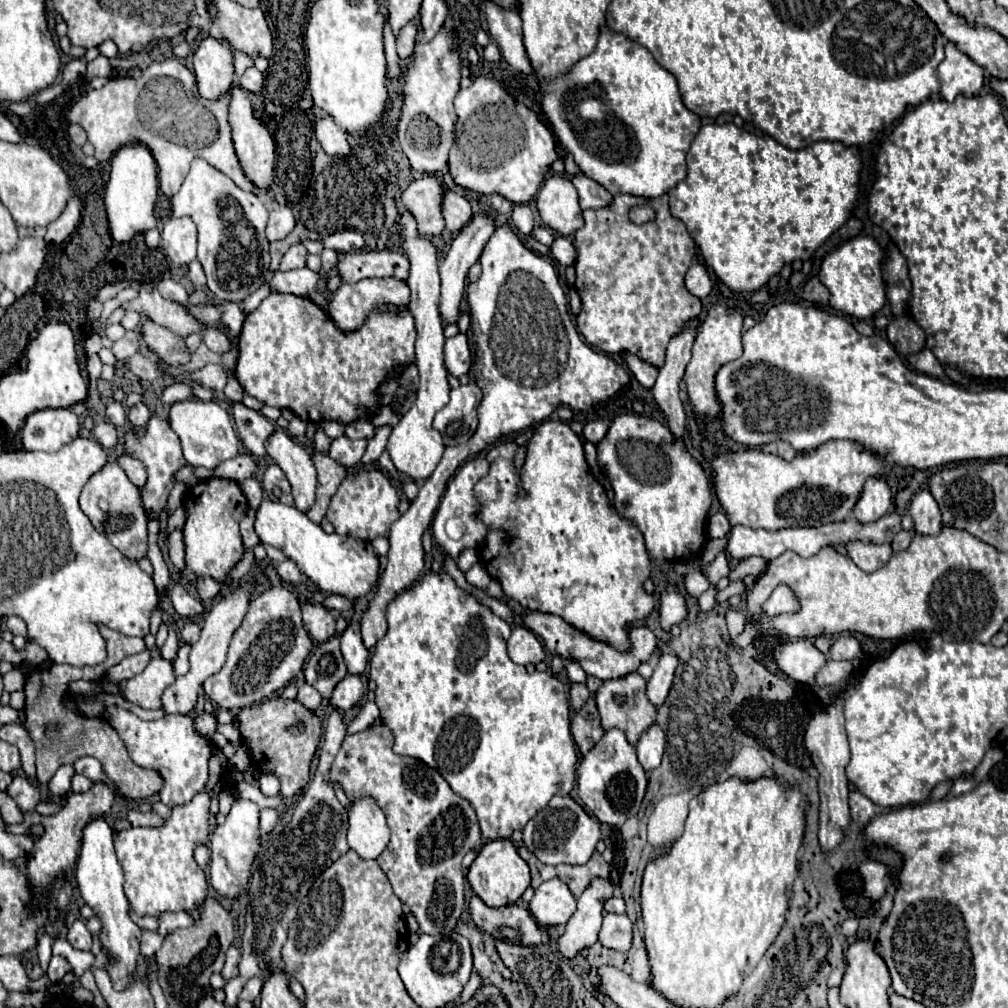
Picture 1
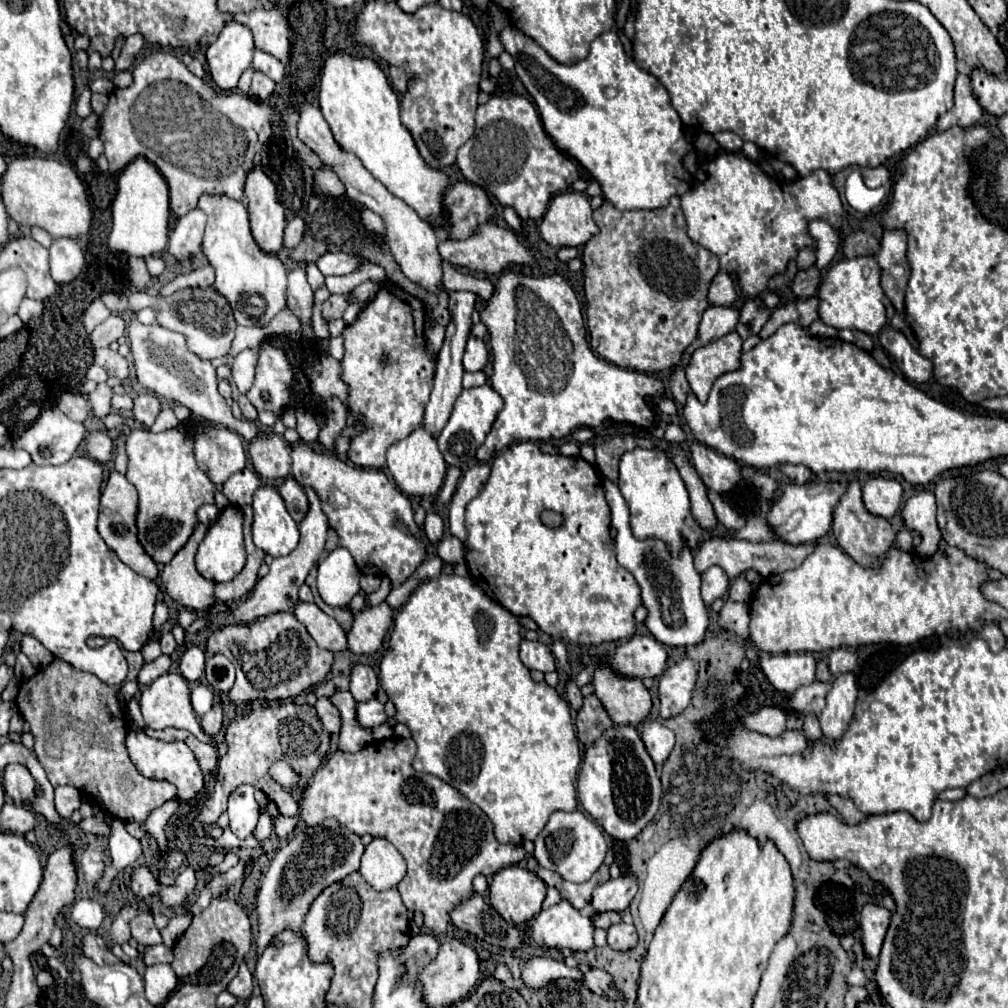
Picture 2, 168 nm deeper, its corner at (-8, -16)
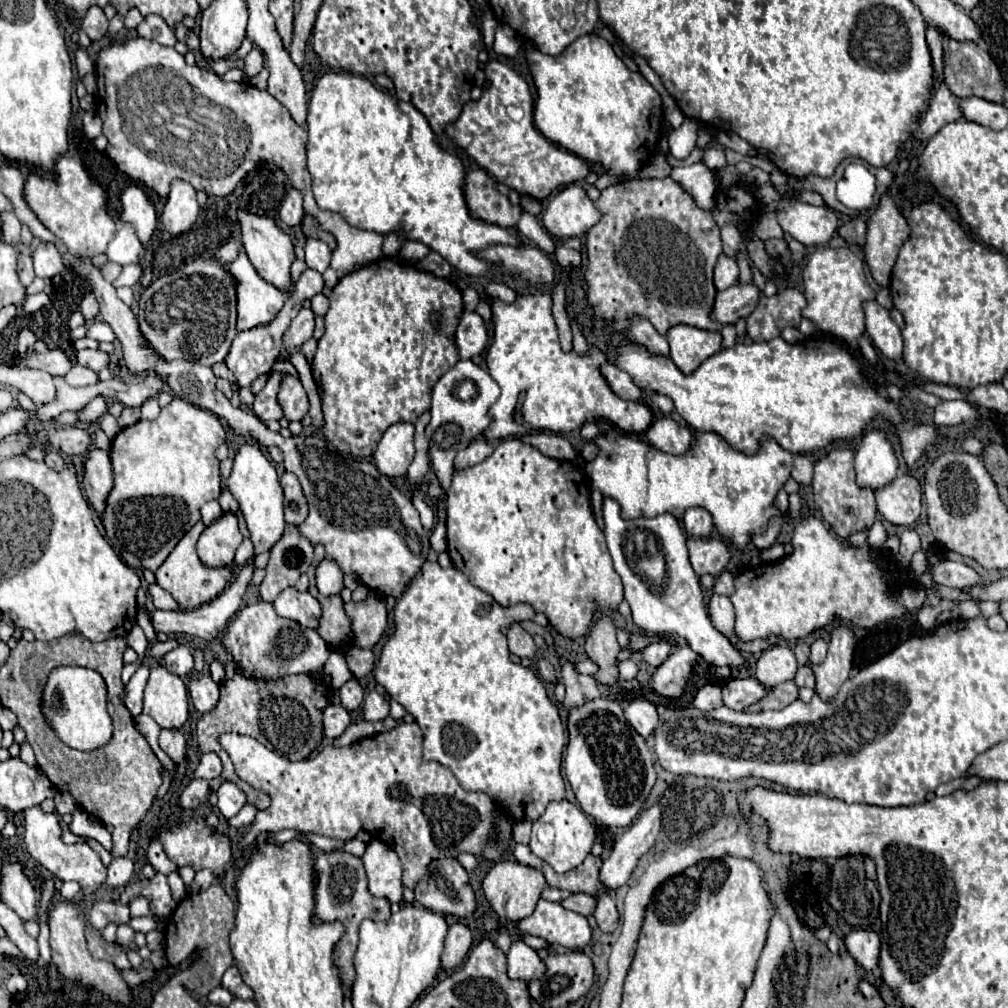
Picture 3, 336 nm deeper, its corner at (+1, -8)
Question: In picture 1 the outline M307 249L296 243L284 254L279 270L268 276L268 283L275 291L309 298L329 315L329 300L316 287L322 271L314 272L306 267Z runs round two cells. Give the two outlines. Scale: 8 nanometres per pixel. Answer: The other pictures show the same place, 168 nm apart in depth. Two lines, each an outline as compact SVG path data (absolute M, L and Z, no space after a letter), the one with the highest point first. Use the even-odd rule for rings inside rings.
M296 243L284 254L279 269L281 272L305 268L308 257L304 244Z
M300 268L281 272L280 269L268 276L268 283L275 291L309 298L329 315L329 300L316 287L322 271L314 272L310 268Z

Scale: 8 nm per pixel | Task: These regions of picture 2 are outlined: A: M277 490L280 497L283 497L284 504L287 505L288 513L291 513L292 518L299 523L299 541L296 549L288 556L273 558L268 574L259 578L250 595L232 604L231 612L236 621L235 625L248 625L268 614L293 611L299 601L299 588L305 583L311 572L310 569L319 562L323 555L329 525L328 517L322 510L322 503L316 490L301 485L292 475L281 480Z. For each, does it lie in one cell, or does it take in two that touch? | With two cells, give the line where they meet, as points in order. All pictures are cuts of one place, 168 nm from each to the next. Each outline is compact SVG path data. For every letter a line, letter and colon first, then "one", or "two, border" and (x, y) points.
A: two, border (303, 486), (308, 507), (298, 522)

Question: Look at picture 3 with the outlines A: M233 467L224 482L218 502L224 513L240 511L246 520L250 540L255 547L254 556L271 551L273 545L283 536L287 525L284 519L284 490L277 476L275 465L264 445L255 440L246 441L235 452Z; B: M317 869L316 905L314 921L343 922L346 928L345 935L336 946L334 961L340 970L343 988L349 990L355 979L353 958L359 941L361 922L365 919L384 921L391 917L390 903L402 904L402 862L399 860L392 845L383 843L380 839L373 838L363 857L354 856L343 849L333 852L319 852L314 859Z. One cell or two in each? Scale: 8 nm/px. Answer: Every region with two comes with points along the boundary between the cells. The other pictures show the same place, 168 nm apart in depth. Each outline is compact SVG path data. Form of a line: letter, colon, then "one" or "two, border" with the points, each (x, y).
A: two, border (224, 482), (232, 496), (240, 510)
B: two, border (361, 857), (360, 860), (365, 870), (368, 890), (377, 897), (384, 897), (389, 903)

